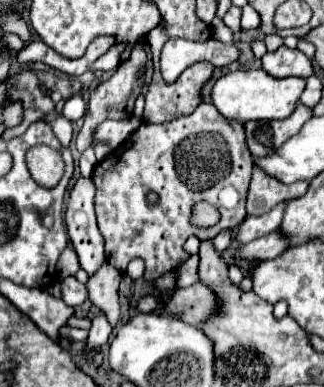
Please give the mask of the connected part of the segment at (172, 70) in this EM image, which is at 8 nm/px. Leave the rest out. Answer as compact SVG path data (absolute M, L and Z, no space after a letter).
M170 38L160 55L160 71L166 83L173 83L180 74L198 61L210 61L214 67L228 67L240 59L236 45L210 39L193 42L182 38Z

